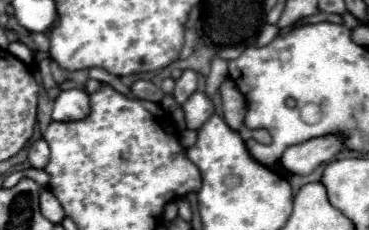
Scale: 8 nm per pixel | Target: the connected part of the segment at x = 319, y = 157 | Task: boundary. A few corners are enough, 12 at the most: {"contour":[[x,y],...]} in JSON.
{"contour":[[325,135],[285,149],[281,165],[309,175],[343,149],[343,137]]}

